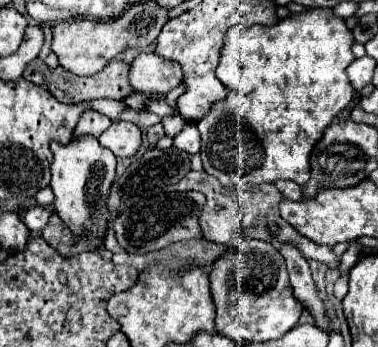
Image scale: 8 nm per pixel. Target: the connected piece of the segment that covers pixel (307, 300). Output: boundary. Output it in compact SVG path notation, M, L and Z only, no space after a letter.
M282 242L280 252L282 252L284 260L286 260L288 274L290 274L290 284L294 288L296 298L304 304L306 310L310 310L318 318L316 326L320 326L320 328L326 330L328 328L328 320L324 316L324 304L318 298L318 290L316 290L314 280L310 276L310 268L308 268L306 258L290 242Z

